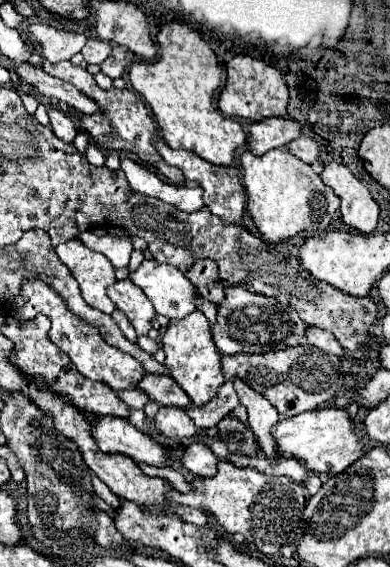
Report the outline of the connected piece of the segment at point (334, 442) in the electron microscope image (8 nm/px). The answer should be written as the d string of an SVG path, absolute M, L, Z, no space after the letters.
M334 406L316 408L312 412L302 412L292 418L280 420L272 428L272 436L276 440L276 454L282 460L298 460L304 462L310 470L318 474L340 474L352 462L356 462L362 452L362 438L356 436L354 422L348 420L346 410L334 410Z

